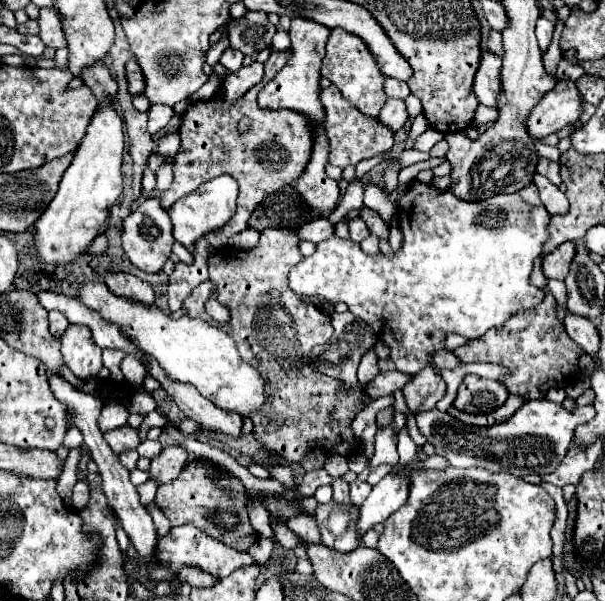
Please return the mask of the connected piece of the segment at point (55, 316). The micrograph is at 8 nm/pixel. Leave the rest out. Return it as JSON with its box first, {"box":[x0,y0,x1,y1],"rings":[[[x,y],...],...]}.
{"box":[49,311,69,337],"rings":[[[49,311],[49,331],[53,337],[61,337],[67,327],[69,327],[69,321],[61,311]]]}

